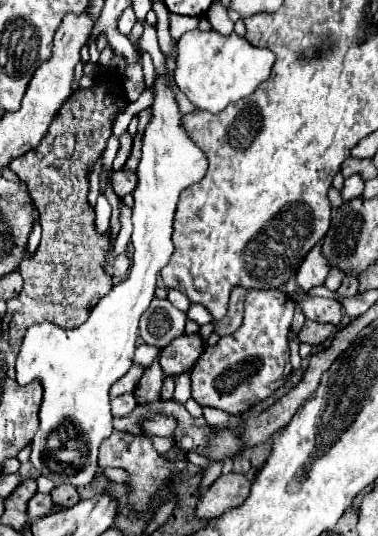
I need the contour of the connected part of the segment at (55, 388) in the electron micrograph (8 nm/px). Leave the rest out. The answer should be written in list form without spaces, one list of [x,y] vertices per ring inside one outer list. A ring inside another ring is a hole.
[[[174,47],[172,57],[166,59],[168,73],[164,77],[156,77],[152,87],[152,119],[144,131],[142,159],[138,165],[138,187],[134,191],[134,255],[128,279],[114,285],[110,293],[104,295],[92,309],[88,321],[76,329],[68,331],[54,323],[38,323],[28,327],[16,359],[18,385],[40,381],[44,391],[40,405],[40,429],[32,439],[30,461],[38,471],[42,471],[44,477],[50,477],[56,485],[70,483],[74,487],[84,487],[92,483],[97,474],[98,445],[114,431],[108,389],[132,367],[138,319],[154,299],[156,277],[174,251],[170,233],[178,197],[186,187],[206,175],[208,159],[184,131],[182,113],[178,109],[176,93],[172,89],[176,55],[178,49]],[[60,429],[64,431],[64,437],[50,437]],[[70,439],[74,439],[74,449],[76,441],[84,445],[86,457],[76,459],[74,451],[60,451]]]

